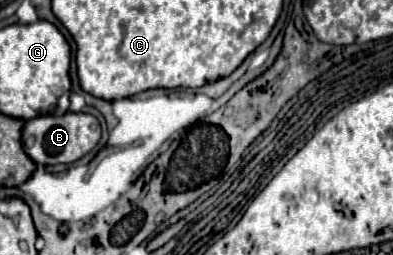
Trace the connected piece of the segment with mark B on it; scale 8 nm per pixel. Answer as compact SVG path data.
M64 113L64 115L44 115L24 123L22 127L22 147L26 155L38 165L58 165L74 163L88 155L100 141L100 123L94 115L86 113Z

